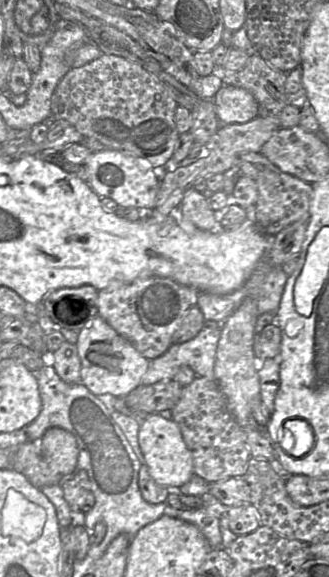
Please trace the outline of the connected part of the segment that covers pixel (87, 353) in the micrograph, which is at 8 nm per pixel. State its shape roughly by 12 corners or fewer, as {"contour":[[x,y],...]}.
{"contour":[[100,315],[78,332],[80,382],[100,398],[141,384],[149,361]]}

